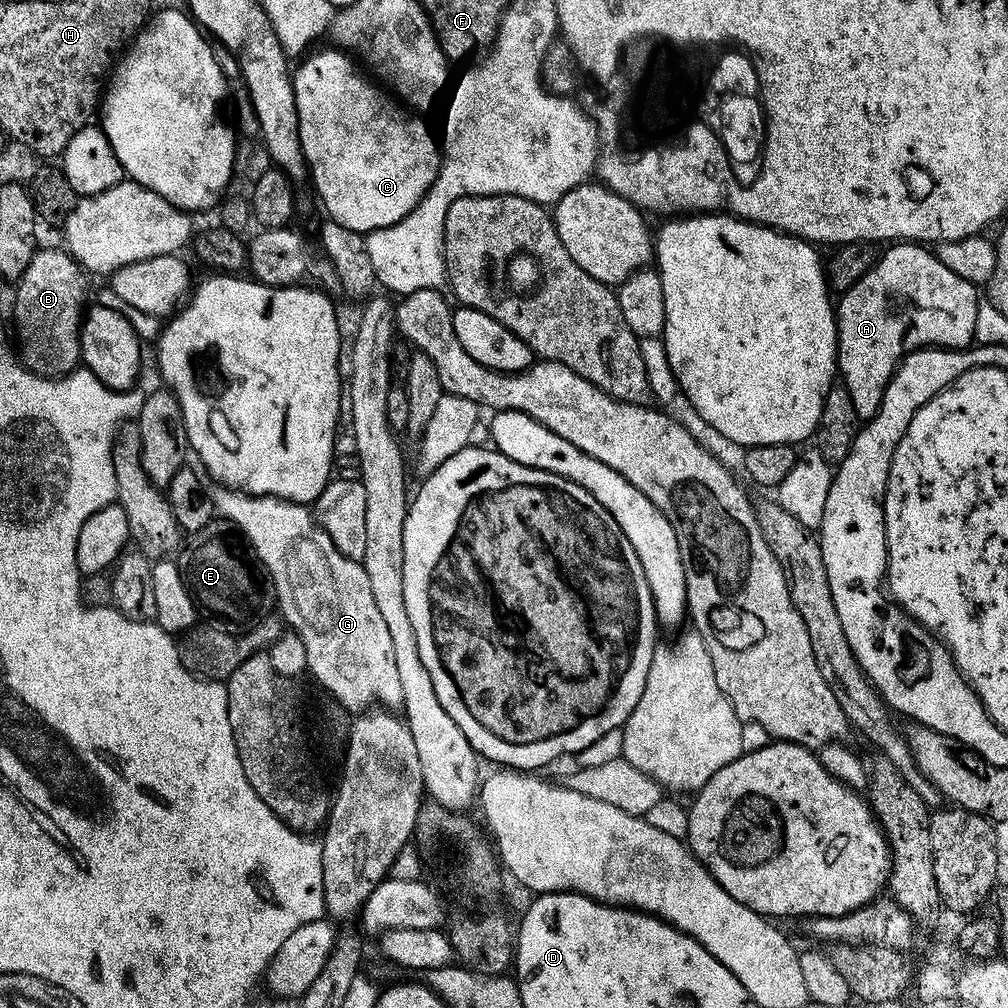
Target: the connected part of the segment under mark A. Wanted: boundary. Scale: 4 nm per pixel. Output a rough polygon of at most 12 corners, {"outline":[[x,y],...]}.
{"outline":[[896,242],[835,305],[861,422],[916,348],[966,348],[982,296]]}

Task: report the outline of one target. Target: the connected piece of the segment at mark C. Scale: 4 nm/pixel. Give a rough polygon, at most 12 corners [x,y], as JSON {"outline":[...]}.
{"outline":[[349,53],[299,61],[304,160],[327,219],[394,226],[438,174],[424,121]]}

